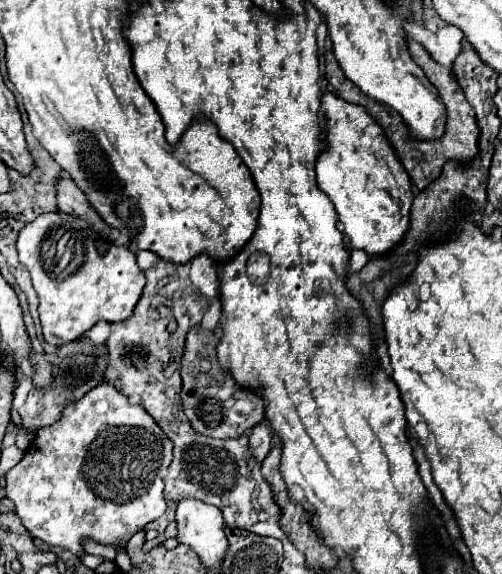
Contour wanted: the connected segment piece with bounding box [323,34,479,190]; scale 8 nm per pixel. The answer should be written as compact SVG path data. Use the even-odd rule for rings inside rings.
M405 34L405 40L407 40L407 50L409 50L411 58L423 68L425 76L427 76L429 82L437 88L437 92L439 92L439 96L441 96L441 102L443 102L445 108L447 108L445 134L443 134L441 138L437 138L437 140L415 140L415 138L409 134L407 124L403 122L403 118L401 118L395 110L389 110L387 106L383 106L383 104L379 104L379 102L375 102L375 100L369 100L365 94L361 94L361 90L357 90L357 88L353 86L353 82L349 82L349 80L345 78L345 74L339 70L337 60L335 60L335 56L333 56L331 50L327 50L325 56L323 56L323 58L325 58L325 74L323 74L323 76L325 76L325 80L329 82L333 94L337 94L337 98L343 98L343 100L353 102L353 104L361 104L361 106L367 110L367 114L383 128L387 140L389 140L391 146L395 148L399 160L401 160L403 168L407 170L407 174L411 176L413 184L415 184L419 190L425 190L433 180L437 180L437 178L441 176L441 168L443 168L445 160L453 158L453 160L457 160L457 162L467 162L469 158L473 158L473 154L477 154L479 126L477 126L477 120L475 120L475 110L473 110L473 108L469 106L469 102L465 100L465 94L463 94L461 86L457 84L457 80L451 76L451 70L445 68L445 66L441 66L441 64L437 64L437 62L429 56L429 52L427 52L421 44L417 44L409 34Z

